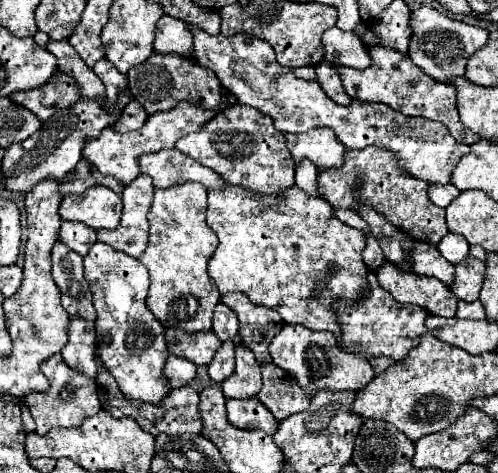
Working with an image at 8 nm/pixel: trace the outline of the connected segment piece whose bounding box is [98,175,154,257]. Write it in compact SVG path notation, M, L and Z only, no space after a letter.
M140 175L136 177L122 193L122 219L120 225L116 229L100 229L98 231L98 241L114 247L116 251L122 251L130 257L140 257L144 253L144 249L148 247L148 219L146 213L152 205L152 195L154 195L154 187L152 187L152 179L148 175Z

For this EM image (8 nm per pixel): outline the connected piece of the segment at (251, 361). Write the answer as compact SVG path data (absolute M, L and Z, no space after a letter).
M240 335L234 337L236 343L236 369L234 373L222 383L224 395L234 397L234 399L248 399L256 397L258 391L262 389L262 373L260 365L256 363L252 351L240 343Z

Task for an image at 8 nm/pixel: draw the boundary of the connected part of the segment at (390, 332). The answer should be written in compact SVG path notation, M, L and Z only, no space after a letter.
M368 268L368 289L362 295L360 301L348 301L338 299L334 303L334 309L338 313L338 325L340 325L340 349L348 351L352 355L364 357L366 361L372 361L376 357L388 357L394 363L400 363L416 343L420 343L420 337L426 333L424 319L428 313L422 307L402 305L392 299L390 293L386 293L380 287L375 272Z

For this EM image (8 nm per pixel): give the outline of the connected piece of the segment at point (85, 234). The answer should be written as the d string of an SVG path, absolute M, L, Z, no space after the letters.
M64 221L60 227L60 239L64 241L64 245L72 251L76 251L78 255L86 255L90 245L96 243L96 231L92 231L90 227L86 227L84 223L76 223L76 221Z

